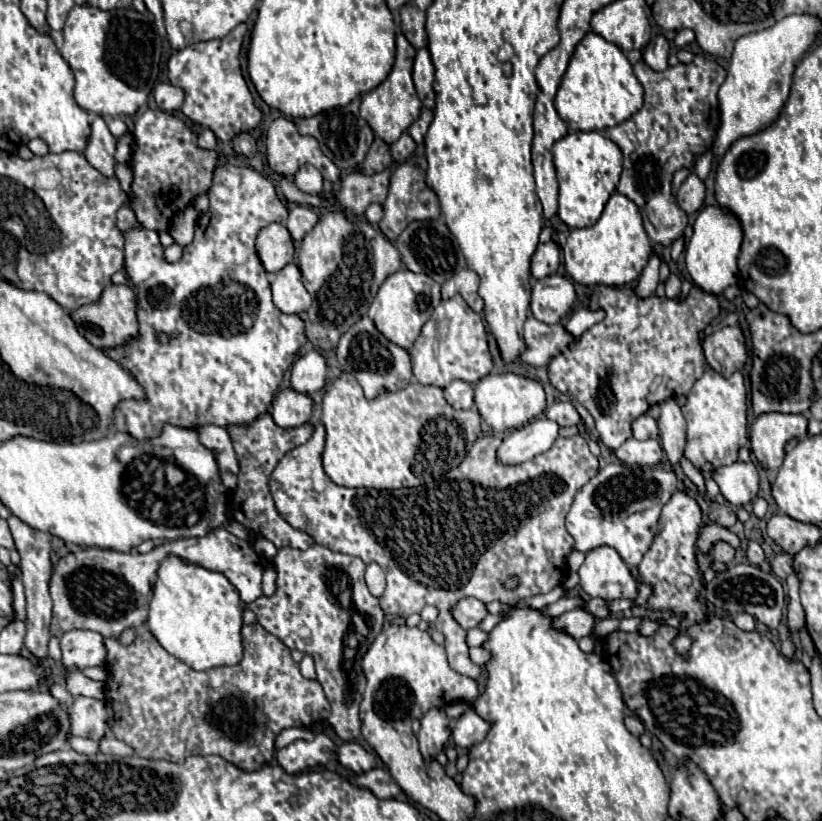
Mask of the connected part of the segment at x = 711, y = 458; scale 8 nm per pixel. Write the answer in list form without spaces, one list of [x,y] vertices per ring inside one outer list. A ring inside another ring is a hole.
[[[708,368],[704,376],[692,386],[688,394],[688,404],[682,408],[682,414],[688,422],[688,442],[684,450],[684,458],[688,458],[698,470],[704,470],[702,464],[708,464],[712,468],[728,466],[738,460],[738,450],[748,444],[748,420],[746,420],[746,386],[744,376],[740,372],[732,374],[730,378],[724,378],[722,374],[716,374],[716,370]]]

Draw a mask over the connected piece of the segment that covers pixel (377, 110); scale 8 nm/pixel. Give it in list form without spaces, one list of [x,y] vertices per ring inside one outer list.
[[[398,32],[398,36],[396,36],[396,62],[394,62],[392,72],[378,88],[364,94],[362,104],[360,104],[360,116],[370,124],[374,134],[380,136],[388,144],[396,142],[396,138],[400,138],[400,134],[408,130],[408,126],[420,116],[420,110],[422,110],[422,102],[418,98],[418,94],[414,90],[414,82],[412,82],[414,56],[416,56],[416,50],[402,36],[402,32]]]

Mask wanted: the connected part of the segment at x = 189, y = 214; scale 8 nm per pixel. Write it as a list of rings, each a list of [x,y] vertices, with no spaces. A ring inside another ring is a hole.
[[[190,206],[186,210],[182,210],[180,214],[176,214],[172,218],[172,226],[170,226],[170,236],[176,240],[178,246],[188,246],[194,238],[194,228],[196,228],[196,220],[198,220],[198,214],[196,210]]]

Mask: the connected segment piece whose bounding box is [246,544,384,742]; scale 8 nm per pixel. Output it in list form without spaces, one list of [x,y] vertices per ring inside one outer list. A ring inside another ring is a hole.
[[[312,544],[308,550],[280,548],[274,556],[276,592],[246,604],[256,614],[258,624],[280,638],[290,650],[300,650],[314,658],[318,682],[332,706],[328,722],[344,742],[360,736],[360,702],[364,694],[362,658],[380,634],[384,612],[364,582],[366,564],[360,558],[332,552]]]

